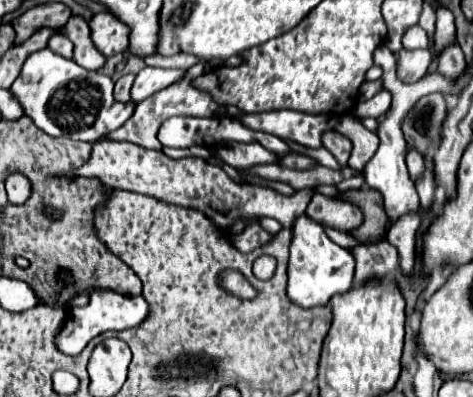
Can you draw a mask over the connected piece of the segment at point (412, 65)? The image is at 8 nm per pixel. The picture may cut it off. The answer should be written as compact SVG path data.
M399 51L397 77L405 83L417 83L431 63L431 51Z

